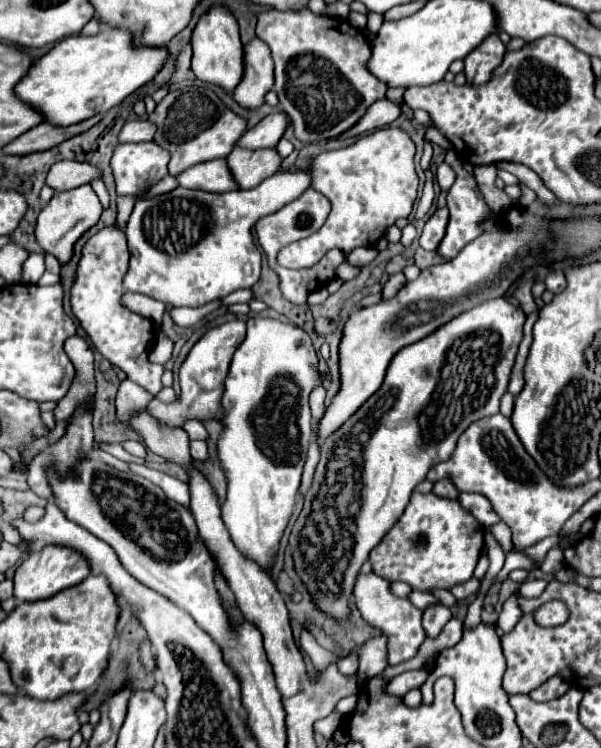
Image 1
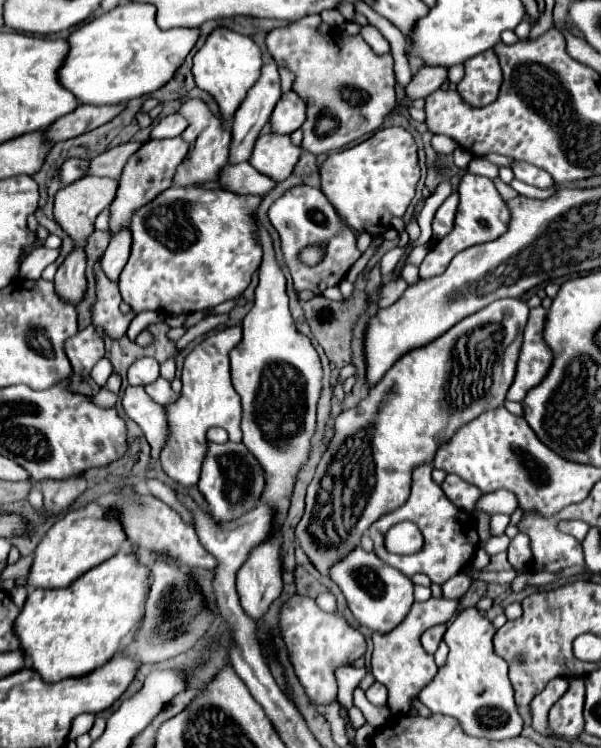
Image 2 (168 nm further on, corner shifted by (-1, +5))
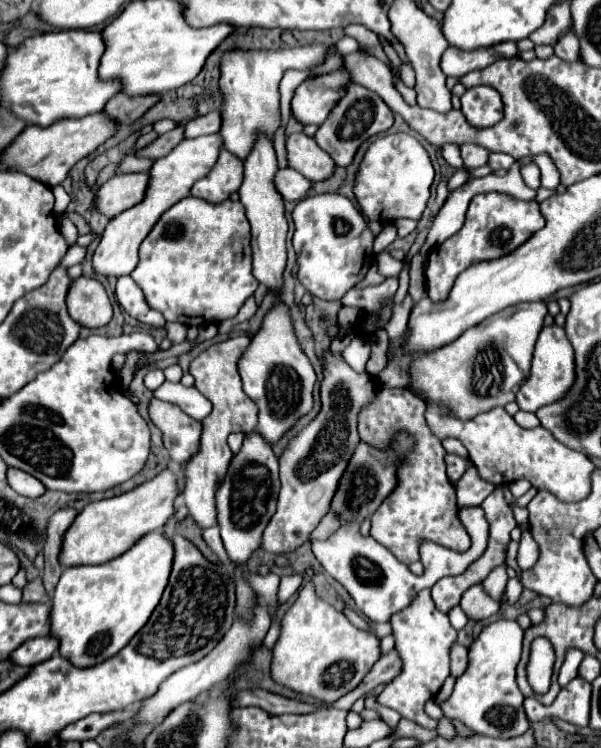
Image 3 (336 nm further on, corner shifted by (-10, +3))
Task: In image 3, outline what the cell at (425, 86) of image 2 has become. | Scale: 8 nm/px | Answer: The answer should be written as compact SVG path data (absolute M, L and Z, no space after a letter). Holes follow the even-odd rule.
M496 44L496 48L480 48L480 52L456 52L448 48L442 56L440 68L448 78L462 78L472 70L482 70L488 64L496 62L500 56L516 56L516 44Z

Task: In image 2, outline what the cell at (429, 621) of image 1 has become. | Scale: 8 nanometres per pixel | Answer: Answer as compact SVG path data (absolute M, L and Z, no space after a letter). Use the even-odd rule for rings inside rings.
M433 626L431 630L427 630L421 638L423 642L423 648L427 650L427 654L435 654L437 648L439 648L439 642L443 640L443 634L445 634L447 626Z

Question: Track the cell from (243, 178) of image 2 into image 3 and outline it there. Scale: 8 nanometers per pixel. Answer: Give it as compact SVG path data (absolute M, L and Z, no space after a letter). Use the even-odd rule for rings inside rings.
M286 168L286 170L278 170L274 174L274 186L284 200L300 200L308 192L312 182L300 174L296 174L294 170Z

